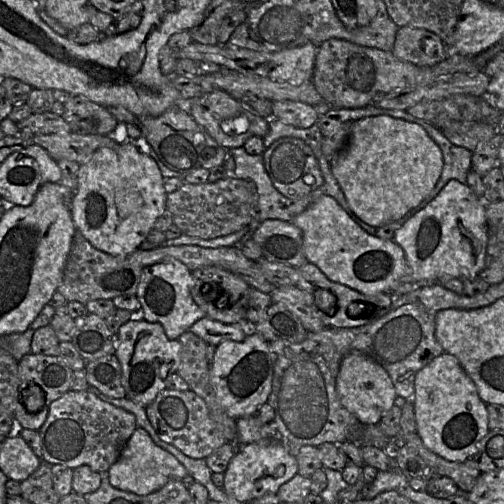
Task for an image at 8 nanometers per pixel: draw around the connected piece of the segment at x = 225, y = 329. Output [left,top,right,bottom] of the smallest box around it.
[189,317,247,346]

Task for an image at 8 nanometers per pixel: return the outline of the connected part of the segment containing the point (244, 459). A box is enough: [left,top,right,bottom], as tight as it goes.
[223,437,298,503]

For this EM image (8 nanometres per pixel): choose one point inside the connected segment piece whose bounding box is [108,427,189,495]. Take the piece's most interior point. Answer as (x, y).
(143, 467)

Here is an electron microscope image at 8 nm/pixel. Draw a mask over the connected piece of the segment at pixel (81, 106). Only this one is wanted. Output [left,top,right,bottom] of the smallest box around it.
[62,95,118,136]

